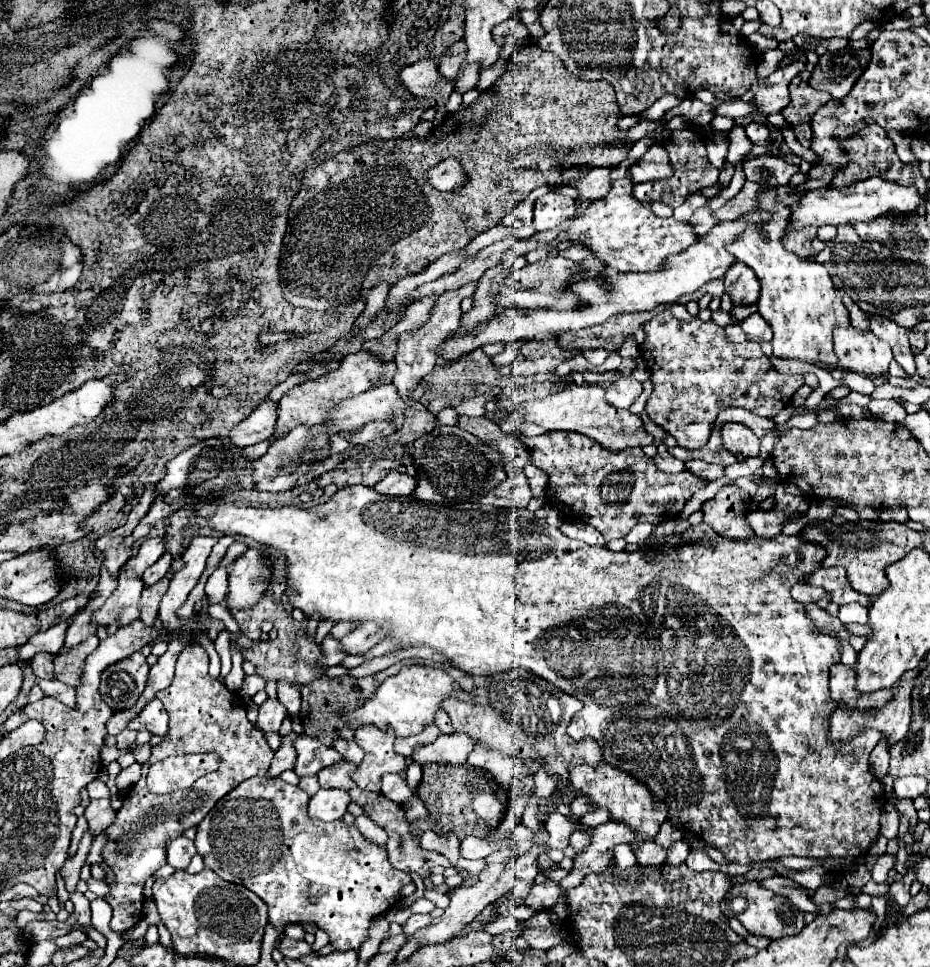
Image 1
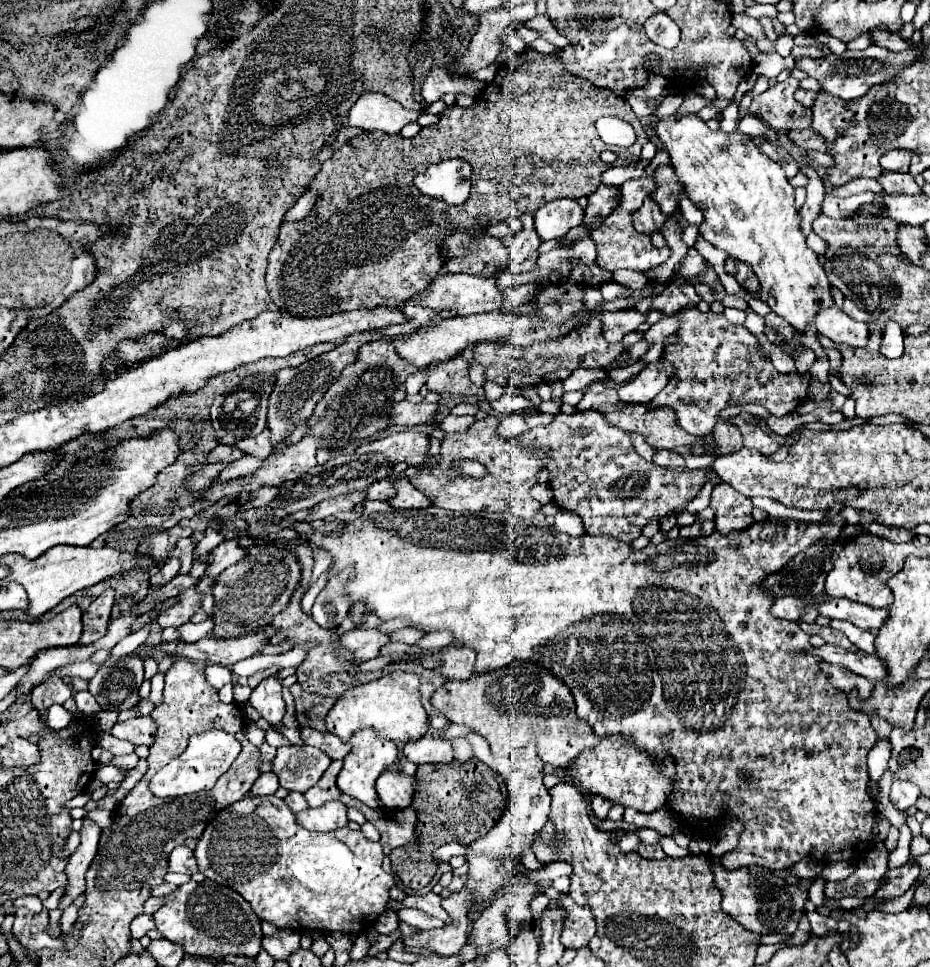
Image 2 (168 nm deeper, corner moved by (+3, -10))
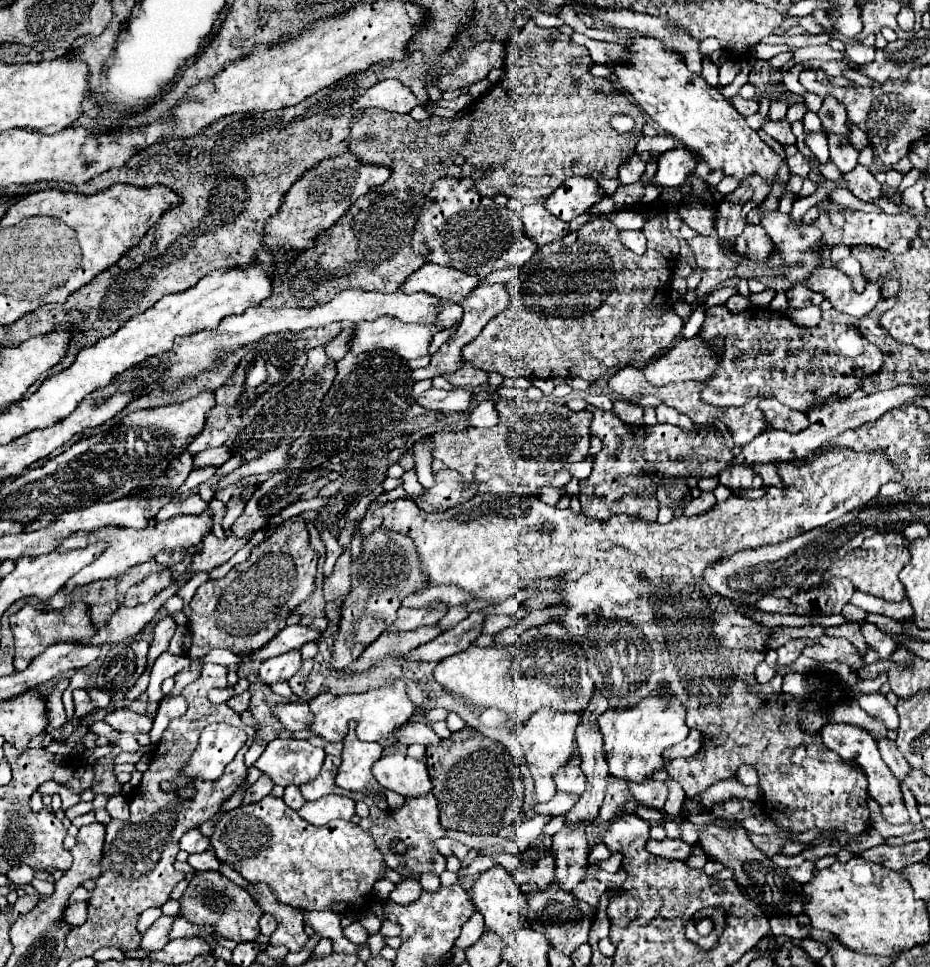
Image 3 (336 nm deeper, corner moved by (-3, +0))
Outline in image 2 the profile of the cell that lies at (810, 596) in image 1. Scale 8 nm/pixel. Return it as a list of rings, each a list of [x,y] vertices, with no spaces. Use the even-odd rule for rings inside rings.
[[[792,596],[776,598],[774,604],[770,606],[770,614],[784,620],[800,620],[804,610],[806,610],[806,604],[802,600],[792,600]]]

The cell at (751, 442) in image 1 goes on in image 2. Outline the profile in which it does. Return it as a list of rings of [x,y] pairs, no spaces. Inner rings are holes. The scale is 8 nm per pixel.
[[[736,416],[732,422],[740,426],[740,432],[742,432],[742,436],[744,436],[744,446],[746,446],[746,448],[750,448],[750,450],[760,450],[760,452],[766,454],[766,456],[770,456],[770,454],[774,454],[774,452],[780,450],[780,444],[774,442],[760,426],[746,422],[742,416]]]

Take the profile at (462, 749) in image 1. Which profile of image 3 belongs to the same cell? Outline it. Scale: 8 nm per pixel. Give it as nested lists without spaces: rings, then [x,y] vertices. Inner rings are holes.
[[[408,722],[406,726],[402,726],[400,730],[396,730],[396,738],[398,742],[404,744],[424,744],[424,746],[432,746],[438,744],[442,738],[424,722]]]

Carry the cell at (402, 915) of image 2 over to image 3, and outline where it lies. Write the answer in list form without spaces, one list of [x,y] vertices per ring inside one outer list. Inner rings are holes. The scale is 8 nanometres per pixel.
[[[404,878],[402,884],[398,884],[394,888],[394,892],[390,894],[390,900],[396,902],[396,904],[402,904],[402,906],[408,906],[412,902],[416,902],[422,894],[422,886],[418,880],[414,878]]]

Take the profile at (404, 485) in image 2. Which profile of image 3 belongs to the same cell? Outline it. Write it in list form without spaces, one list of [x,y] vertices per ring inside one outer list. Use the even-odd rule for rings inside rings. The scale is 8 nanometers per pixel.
[[[440,470],[434,474],[434,486],[426,488],[422,496],[414,496],[412,500],[418,504],[418,508],[434,512],[434,510],[446,510],[460,502],[466,502],[472,498],[470,490],[462,490],[462,478],[454,470]]]

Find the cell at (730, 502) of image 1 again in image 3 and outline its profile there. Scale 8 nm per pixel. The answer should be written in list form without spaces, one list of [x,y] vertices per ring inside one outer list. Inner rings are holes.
[[[730,466],[718,476],[720,484],[732,490],[732,496],[742,498],[744,492],[762,488],[762,480],[750,470],[750,466]]]

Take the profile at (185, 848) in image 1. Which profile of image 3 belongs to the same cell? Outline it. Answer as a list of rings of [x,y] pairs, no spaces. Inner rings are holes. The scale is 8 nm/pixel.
[[[190,830],[180,838],[180,850],[188,854],[202,854],[210,846],[210,840],[200,834],[200,830]]]

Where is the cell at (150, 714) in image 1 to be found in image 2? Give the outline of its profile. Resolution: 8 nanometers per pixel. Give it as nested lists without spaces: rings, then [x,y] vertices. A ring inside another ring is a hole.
[[[140,716],[140,718],[132,718],[126,722],[116,722],[112,726],[112,736],[128,740],[132,744],[144,744],[150,746],[156,734],[156,724],[154,720],[150,720],[150,716]]]

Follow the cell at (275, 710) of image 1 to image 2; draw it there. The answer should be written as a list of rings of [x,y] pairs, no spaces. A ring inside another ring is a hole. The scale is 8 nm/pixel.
[[[276,676],[264,678],[250,696],[250,704],[262,714],[270,724],[280,724],[284,718],[284,700],[282,700],[282,680]]]

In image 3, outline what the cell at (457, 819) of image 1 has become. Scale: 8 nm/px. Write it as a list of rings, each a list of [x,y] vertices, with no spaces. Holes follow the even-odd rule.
[[[466,728],[438,746],[428,746],[426,766],[434,786],[432,794],[438,798],[442,828],[466,834],[498,834],[520,818],[524,806],[522,774],[514,758],[480,732]]]

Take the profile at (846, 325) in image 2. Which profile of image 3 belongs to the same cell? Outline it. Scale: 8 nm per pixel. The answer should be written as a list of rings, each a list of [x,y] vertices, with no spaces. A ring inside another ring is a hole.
[[[834,266],[818,268],[810,278],[810,288],[820,292],[836,312],[854,318],[864,318],[880,298],[880,288],[872,282],[866,284],[864,294],[856,294],[850,286],[850,280]]]

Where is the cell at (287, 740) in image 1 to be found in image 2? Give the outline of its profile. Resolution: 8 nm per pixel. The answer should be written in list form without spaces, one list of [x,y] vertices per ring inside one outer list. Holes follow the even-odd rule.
[[[262,774],[252,790],[250,790],[250,796],[268,796],[268,794],[274,794],[278,790],[278,780],[276,780],[276,774]]]

